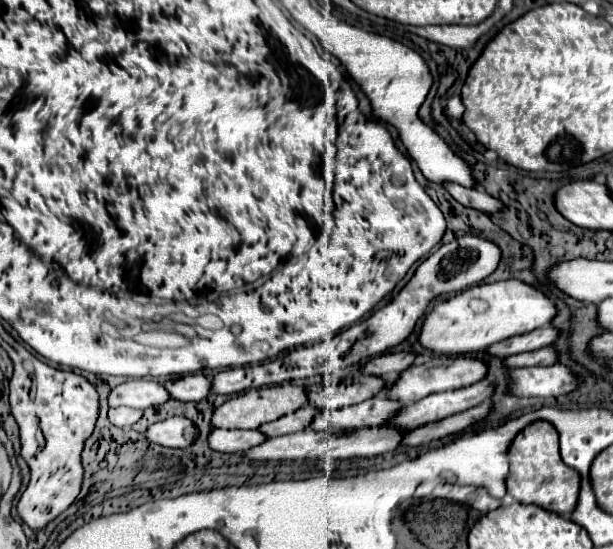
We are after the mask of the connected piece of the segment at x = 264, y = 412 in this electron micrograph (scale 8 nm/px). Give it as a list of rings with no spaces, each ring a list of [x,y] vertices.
[[[275,385],[275,387],[251,389],[239,397],[225,401],[223,405],[215,407],[215,411],[211,415],[211,425],[217,429],[257,429],[259,425],[275,421],[305,405],[307,405],[307,395],[301,387],[295,387],[295,385]]]

